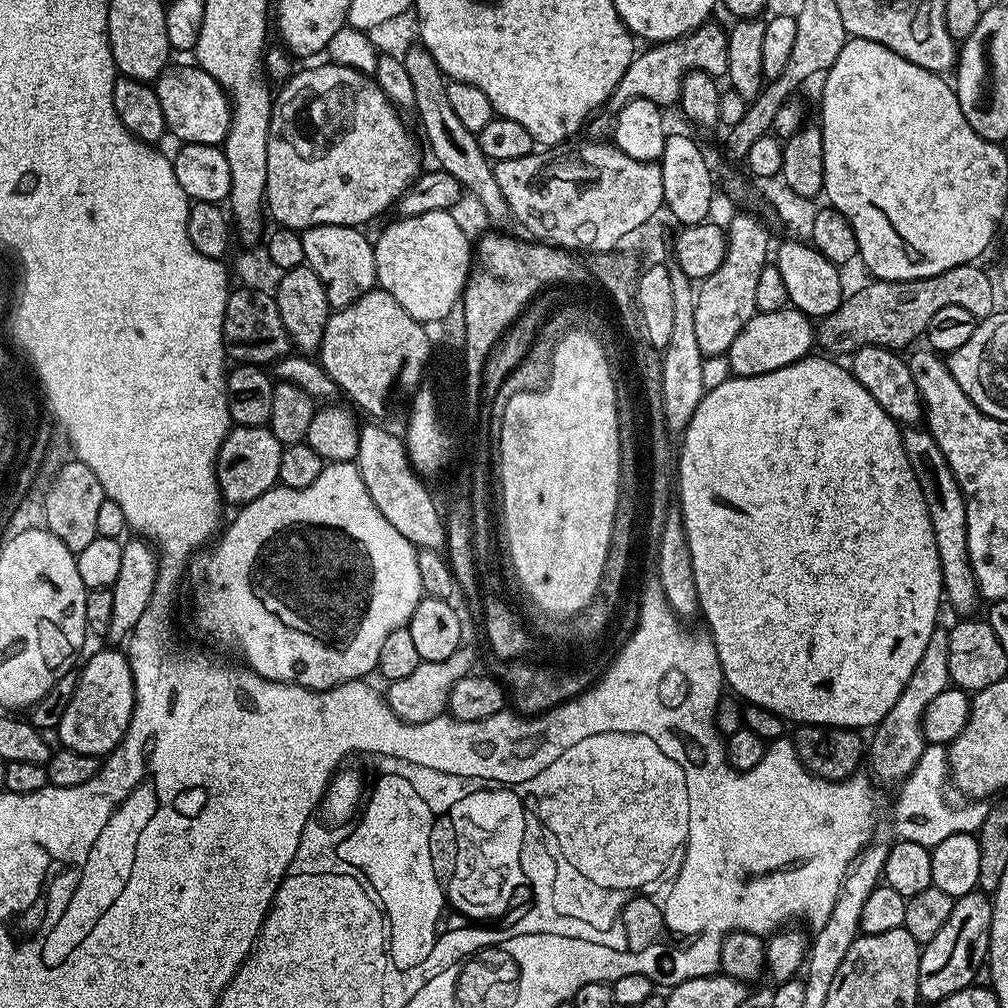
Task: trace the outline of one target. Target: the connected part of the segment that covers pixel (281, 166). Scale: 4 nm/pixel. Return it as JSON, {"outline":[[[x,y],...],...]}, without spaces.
{"outline":[[[323,62],[317,68],[304,68],[293,71],[287,80],[283,81],[284,88],[274,100],[272,110],[272,121],[268,131],[268,145],[266,146],[266,212],[269,217],[276,219],[275,223],[281,228],[295,228],[303,230],[314,226],[346,226],[355,228],[364,226],[367,220],[372,220],[375,216],[386,211],[388,207],[395,205],[400,196],[407,188],[416,181],[416,177],[421,175],[420,152],[416,149],[416,140],[408,133],[408,128],[404,125],[404,120],[396,105],[388,100],[388,93],[381,90],[379,83],[369,73],[350,70],[350,66]]]}

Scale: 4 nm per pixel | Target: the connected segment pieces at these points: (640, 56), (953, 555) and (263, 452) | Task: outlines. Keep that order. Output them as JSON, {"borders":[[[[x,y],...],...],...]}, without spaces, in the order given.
{"borders":[[[[705,22],[699,28],[689,32],[678,40],[666,40],[653,43],[637,51],[632,57],[630,66],[626,66],[626,74],[618,82],[606,105],[609,113],[620,111],[626,102],[634,98],[646,98],[661,106],[675,105],[680,98],[680,87],[691,72],[705,72],[717,78],[727,77],[728,74],[728,32],[715,22]]],[[[908,426],[903,429],[906,458],[918,478],[918,486],[922,486],[924,501],[930,514],[930,526],[934,530],[934,542],[940,555],[940,579],[946,604],[956,614],[972,614],[976,603],[982,597],[976,588],[974,570],[970,566],[968,553],[968,535],[966,534],[966,502],[954,474],[950,470],[950,462],[946,462],[946,454],[932,437],[932,433],[924,426]]],[[[267,426],[262,428],[233,427],[216,455],[216,481],[220,495],[235,506],[243,506],[262,493],[277,487],[280,475],[278,462],[282,445]]]]}

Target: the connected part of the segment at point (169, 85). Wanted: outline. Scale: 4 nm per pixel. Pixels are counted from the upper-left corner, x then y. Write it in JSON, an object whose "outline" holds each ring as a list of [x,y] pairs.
{"outline":[[[188,64],[165,68],[154,82],[158,102],[162,102],[164,127],[184,144],[223,145],[232,121],[230,101],[212,73]]]}

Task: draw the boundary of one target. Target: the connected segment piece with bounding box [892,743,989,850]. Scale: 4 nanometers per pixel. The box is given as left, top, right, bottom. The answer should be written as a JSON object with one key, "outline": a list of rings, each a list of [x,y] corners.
{"outline":[[[925,743],[924,753],[918,762],[915,770],[906,777],[899,785],[900,793],[896,796],[896,813],[893,814],[892,820],[896,823],[896,836],[902,840],[910,842],[918,842],[923,848],[931,850],[935,844],[942,842],[942,838],[950,838],[950,834],[958,834],[959,832],[975,833],[982,826],[982,822],[986,818],[989,805],[976,804],[980,802],[968,802],[972,804],[951,804],[944,797],[944,783],[947,785],[950,780],[950,769],[947,765],[948,750],[943,744]]]}

